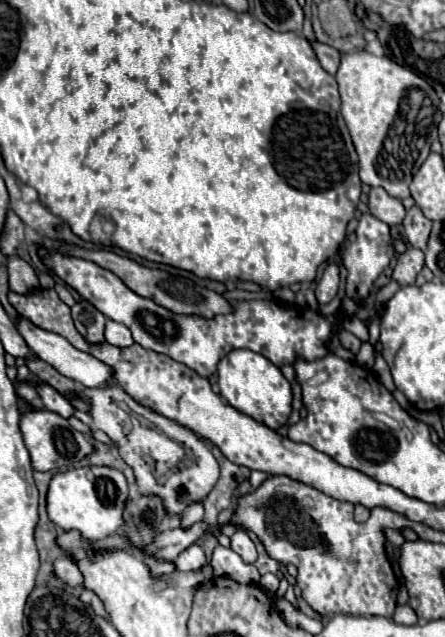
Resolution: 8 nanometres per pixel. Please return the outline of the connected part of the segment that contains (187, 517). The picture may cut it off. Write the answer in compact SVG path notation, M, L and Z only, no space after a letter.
M189 505L181 517L181 527L191 527L195 521L203 519L203 505Z

